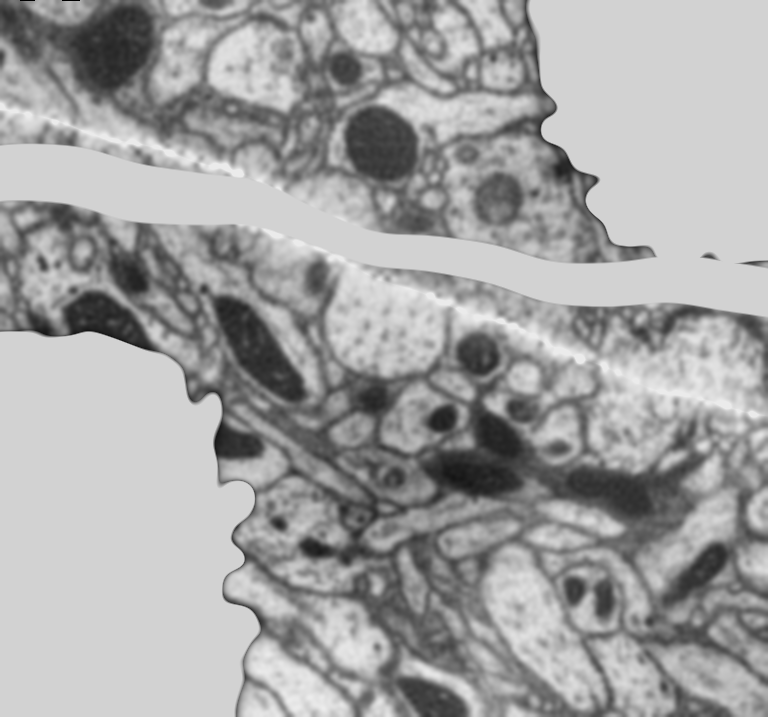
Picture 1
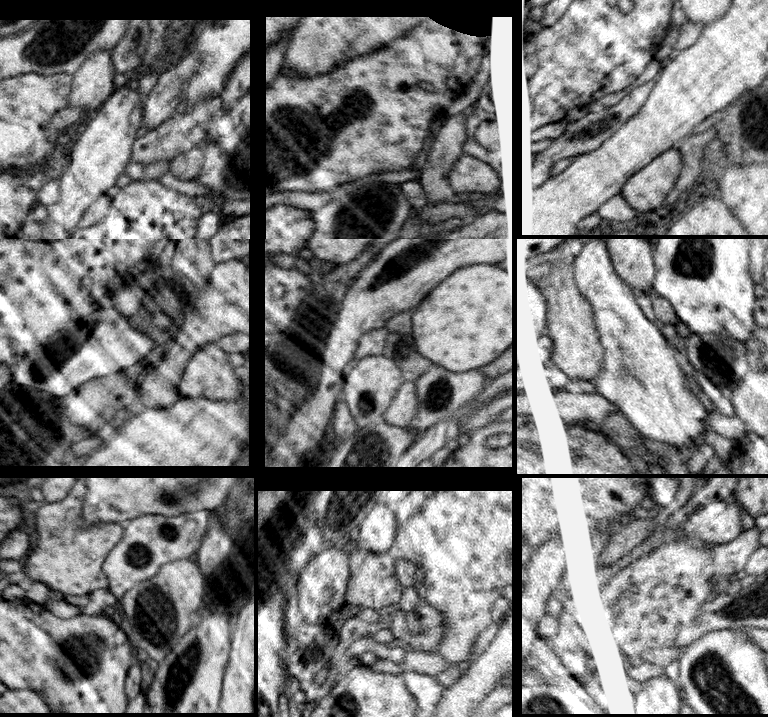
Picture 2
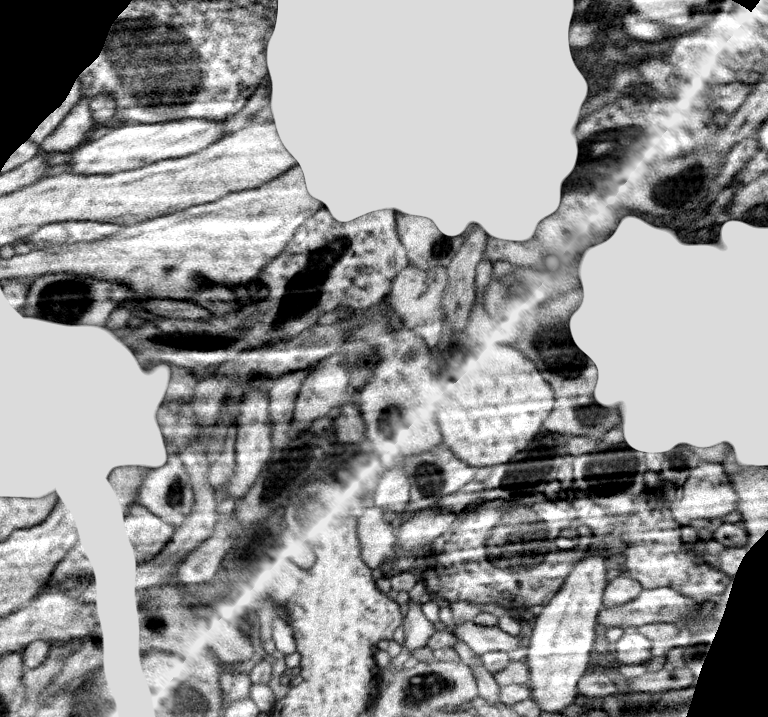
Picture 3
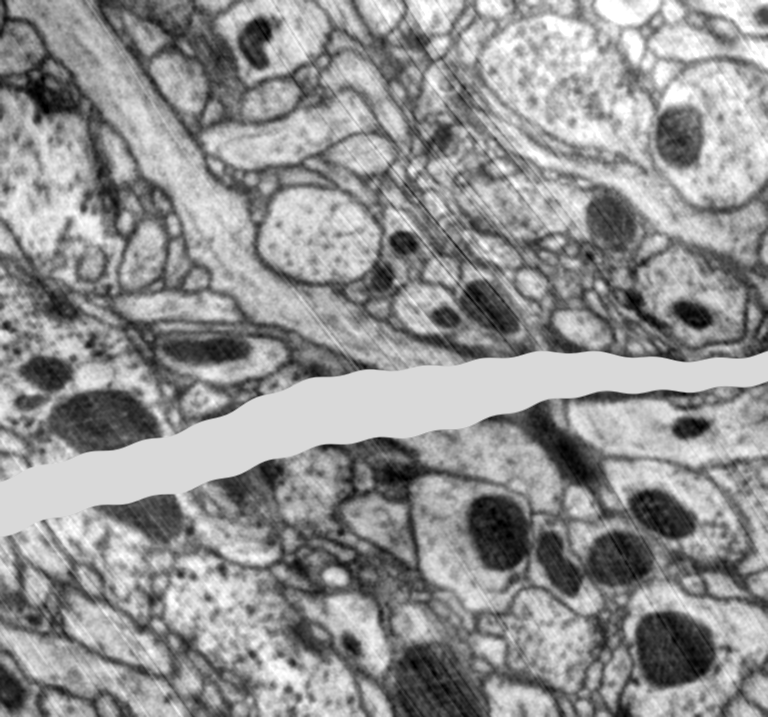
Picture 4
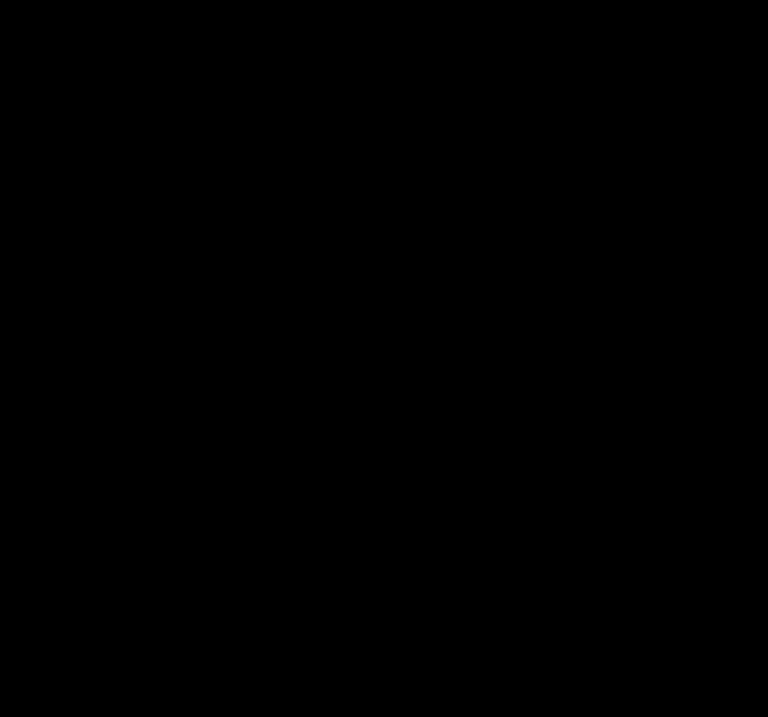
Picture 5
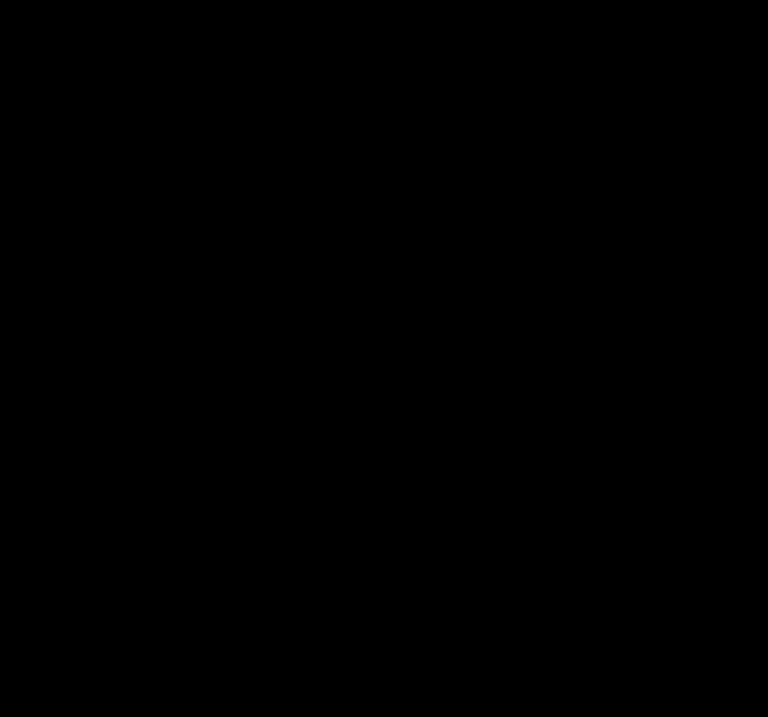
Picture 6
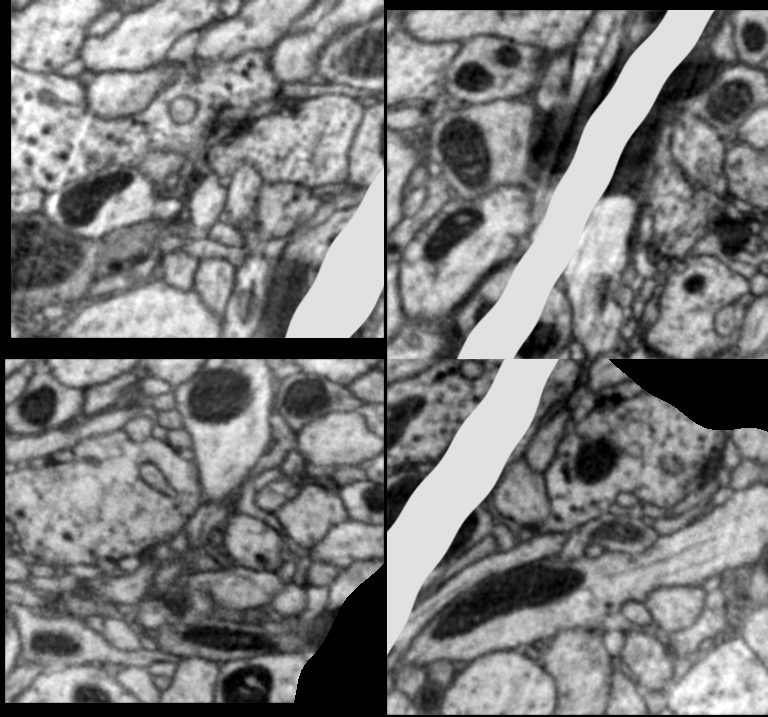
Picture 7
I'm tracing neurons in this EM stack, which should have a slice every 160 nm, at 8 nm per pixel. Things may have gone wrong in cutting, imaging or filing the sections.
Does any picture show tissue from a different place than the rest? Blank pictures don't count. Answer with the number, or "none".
none

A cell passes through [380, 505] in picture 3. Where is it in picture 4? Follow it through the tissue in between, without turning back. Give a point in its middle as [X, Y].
[532, 283]

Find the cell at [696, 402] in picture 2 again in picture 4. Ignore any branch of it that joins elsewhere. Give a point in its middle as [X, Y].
[248, 146]

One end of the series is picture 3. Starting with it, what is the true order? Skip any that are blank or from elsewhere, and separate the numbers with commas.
3, 1, 7, 2, 4

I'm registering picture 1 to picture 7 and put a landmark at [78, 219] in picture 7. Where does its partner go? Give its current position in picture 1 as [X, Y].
[440, 697]

